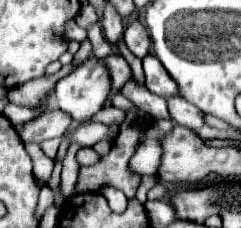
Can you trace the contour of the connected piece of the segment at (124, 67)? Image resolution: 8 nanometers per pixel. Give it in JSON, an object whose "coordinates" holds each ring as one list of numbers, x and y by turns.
{"coordinates":[[112,53,110,57,104,59,104,63,108,63,110,67,110,75,112,75,112,89,120,91,130,79,132,79,132,69,126,63,126,59,120,53]]}

